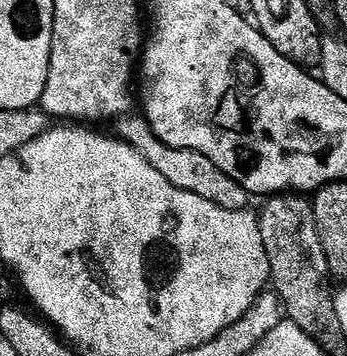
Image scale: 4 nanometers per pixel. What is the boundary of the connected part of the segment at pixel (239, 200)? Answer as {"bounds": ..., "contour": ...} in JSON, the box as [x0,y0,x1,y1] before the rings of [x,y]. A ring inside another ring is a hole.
{"bounds":[116,114,249,211],"contour":[[[127,114],[118,117],[116,121],[116,127],[118,127],[117,139],[123,140],[125,144],[136,149],[150,166],[155,167],[168,182],[171,182],[172,186],[176,186],[177,189],[188,190],[192,194],[199,194],[200,198],[212,201],[224,209],[245,211],[249,207],[249,193],[244,191],[234,179],[228,178],[210,158],[196,150],[168,147],[166,143],[160,142],[154,136],[154,132],[145,117],[134,115]]]}

